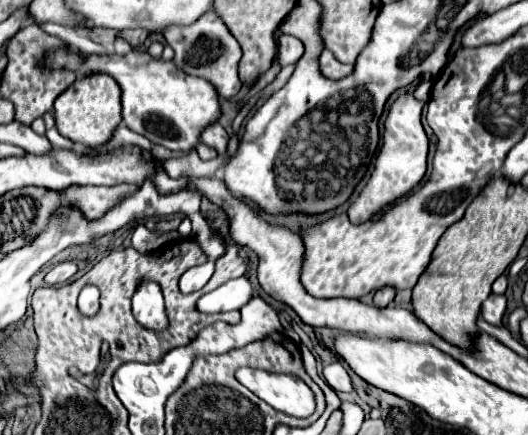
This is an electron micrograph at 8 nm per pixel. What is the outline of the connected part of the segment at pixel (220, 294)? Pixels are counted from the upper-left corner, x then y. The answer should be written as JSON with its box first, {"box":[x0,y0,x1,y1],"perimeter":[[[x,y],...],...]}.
{"box":[197,277,253,313],"perimeter":[[[237,277],[229,283],[223,283],[215,291],[203,295],[197,303],[197,309],[203,313],[219,313],[241,309],[253,297],[253,285],[247,277]]]}

